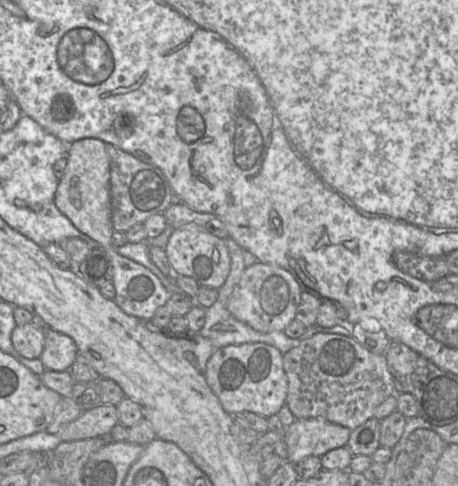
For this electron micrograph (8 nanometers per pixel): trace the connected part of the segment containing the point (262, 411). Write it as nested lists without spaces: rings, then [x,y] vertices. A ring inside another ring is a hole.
[[[266,343],[233,344],[217,349],[207,361],[205,378],[224,411],[232,416],[240,416],[243,412],[252,412],[269,418],[277,414],[286,404],[288,381],[283,368],[283,353]]]

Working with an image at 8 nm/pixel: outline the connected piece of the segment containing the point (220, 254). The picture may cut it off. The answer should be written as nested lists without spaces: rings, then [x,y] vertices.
[[[185,225],[175,229],[165,250],[174,276],[191,277],[200,286],[219,289],[230,273],[231,261],[224,240],[195,225]]]

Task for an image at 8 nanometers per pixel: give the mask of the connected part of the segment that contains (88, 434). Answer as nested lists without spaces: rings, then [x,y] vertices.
[[[99,404],[84,410],[78,418],[63,426],[56,434],[62,441],[103,437],[118,422],[118,410],[115,405]]]

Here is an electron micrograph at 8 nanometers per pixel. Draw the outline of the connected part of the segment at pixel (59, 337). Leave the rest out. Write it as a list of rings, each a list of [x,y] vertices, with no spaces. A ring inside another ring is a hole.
[[[53,329],[47,331],[45,346],[39,357],[46,370],[68,371],[77,355],[78,348],[71,337]]]

